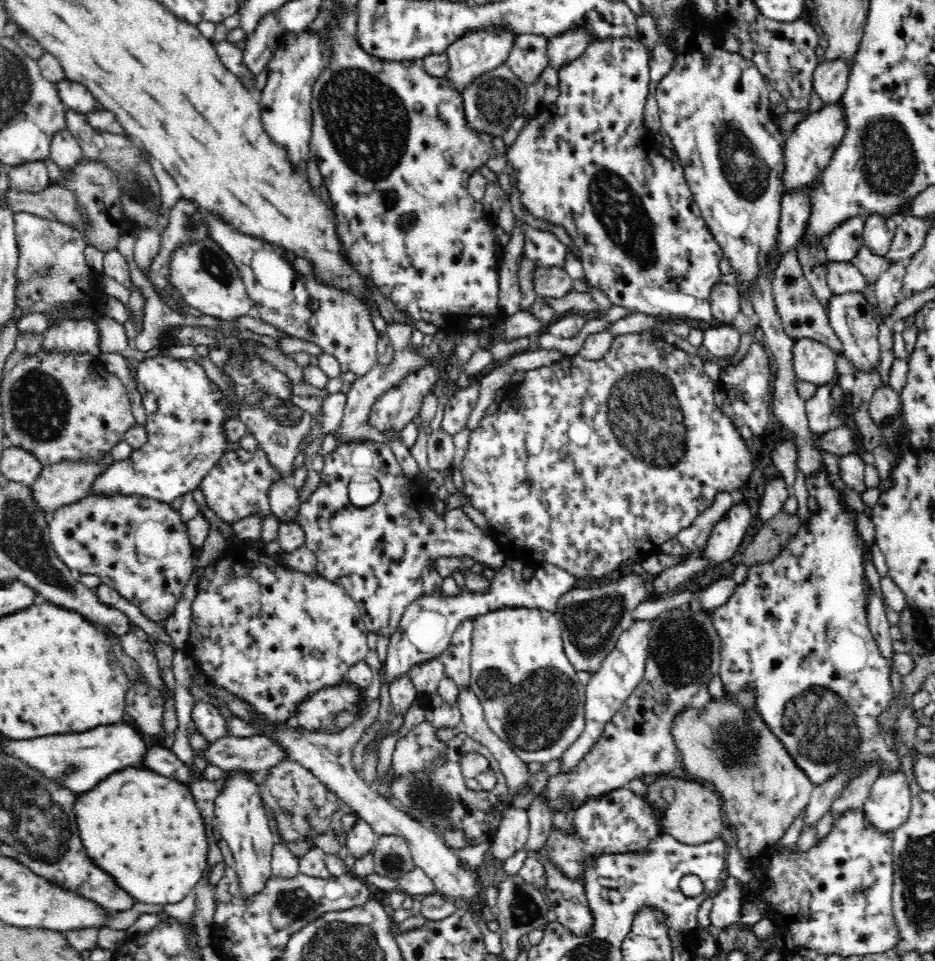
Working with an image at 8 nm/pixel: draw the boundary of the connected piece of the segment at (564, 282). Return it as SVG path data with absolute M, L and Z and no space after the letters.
M563 266L535 267L533 285L537 296L562 298L574 288L574 279Z

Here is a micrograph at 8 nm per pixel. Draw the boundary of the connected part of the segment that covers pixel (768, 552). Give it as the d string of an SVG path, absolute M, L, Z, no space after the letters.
M780 512L776 517L766 520L740 557L741 563L752 568L772 562L780 553L781 543L798 533L800 528L800 518L796 513Z

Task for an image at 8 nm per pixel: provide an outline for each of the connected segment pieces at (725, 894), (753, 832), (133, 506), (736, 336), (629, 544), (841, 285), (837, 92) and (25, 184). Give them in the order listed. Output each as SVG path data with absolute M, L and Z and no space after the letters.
M725 875L720 888L712 897L713 906L710 919L712 919L712 925L720 931L740 921L743 886L744 884L738 878Z
M728 695L718 702L710 700L701 711L693 707L686 708L686 712L676 718L672 733L676 737L685 772L693 778L712 783L724 799L726 820L734 829L737 848L744 860L753 860L768 846L775 845L792 826L792 822L804 814L814 784L789 758L788 752L765 726L755 707L741 708Z
M89 496L81 498L74 504L58 508L54 515L48 519L49 540L52 543L52 551L56 553L56 557L66 564L70 572L74 574L92 574L100 578L101 582L108 584L114 590L134 606L138 607L142 614L148 619L152 619L160 625L163 625L170 616L172 616L177 602L180 600L185 586L187 585L190 576L193 574L197 561L195 558L195 548L190 544L187 525L179 519L178 511L174 510L170 504L160 503L156 500L146 500L137 498L137 496L130 496L130 498L123 498L123 496L104 496L104 498L97 498L97 496Z
M731 324L710 326L704 331L703 345L716 357L733 356L742 342L741 334Z
M651 332L622 334L614 338L602 360L588 360L576 353L552 366L528 370L522 381L513 384L507 403L500 406L494 414L482 417L479 425L471 431L468 448L460 465L460 474L464 480L463 493L469 504L485 516L490 528L490 538L498 544L508 561L518 561L520 565L529 567L547 563L579 578L599 578L617 571L629 559L637 562L646 560L660 552L664 542L695 524L696 517L714 502L716 495L721 492L736 494L754 469L748 443L729 418L716 408L713 390L714 381L704 373L703 360L698 355L690 355L680 347L655 337Z
M829 261L826 270L827 285L835 296L861 294L868 284L866 277L852 261Z
M823 59L814 68L812 87L824 104L839 102L848 86L849 68L846 61Z
M43 161L6 165L6 169L16 191L40 193L53 184Z

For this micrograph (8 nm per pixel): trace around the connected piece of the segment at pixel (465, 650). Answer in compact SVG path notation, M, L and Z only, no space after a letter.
M475 617L462 619L452 635L450 644L442 654L447 677L456 683L461 690L471 690L472 666L471 644Z

